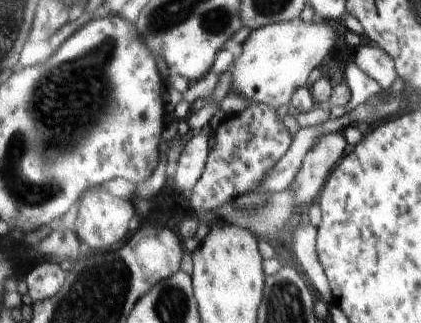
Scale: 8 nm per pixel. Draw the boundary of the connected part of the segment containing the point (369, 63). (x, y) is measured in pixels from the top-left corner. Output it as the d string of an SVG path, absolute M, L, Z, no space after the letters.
M361 45L354 53L355 64L365 71L373 81L377 81L382 89L393 86L396 79L395 65L381 47L377 45Z

